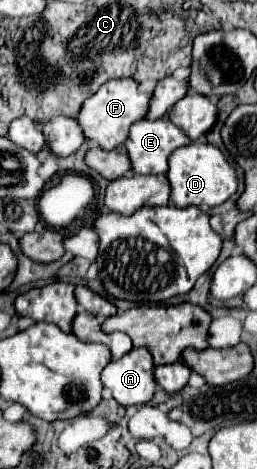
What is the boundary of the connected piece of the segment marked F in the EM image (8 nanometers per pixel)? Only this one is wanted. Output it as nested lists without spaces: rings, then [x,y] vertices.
[[[119,78],[119,80],[105,82],[91,98],[83,102],[77,114],[77,122],[83,130],[85,140],[103,150],[113,150],[119,144],[123,144],[129,134],[129,126],[145,116],[149,106],[149,96],[151,94],[137,90],[137,82],[133,78]]]

